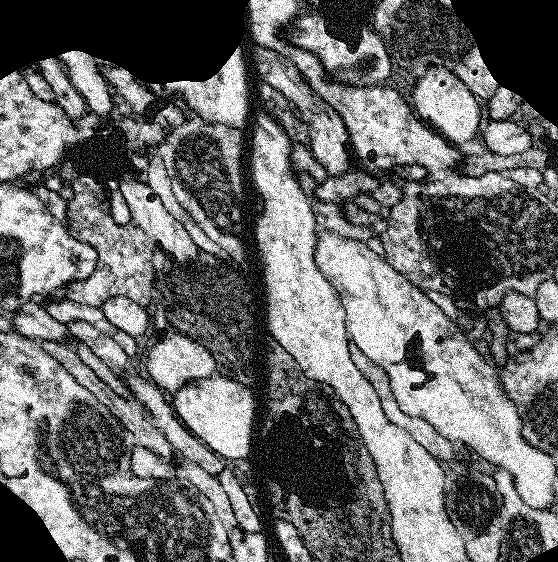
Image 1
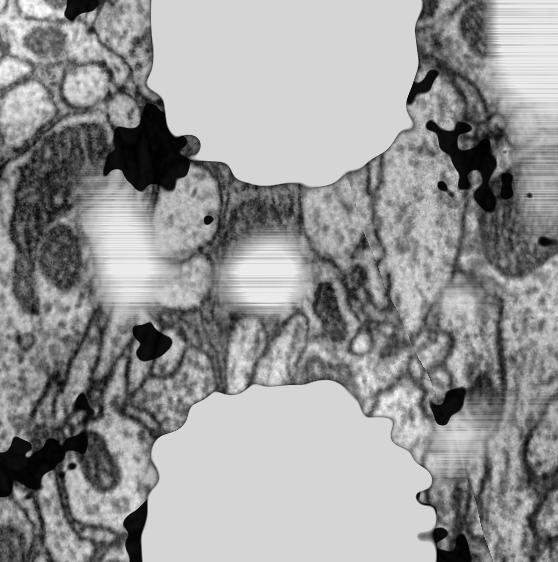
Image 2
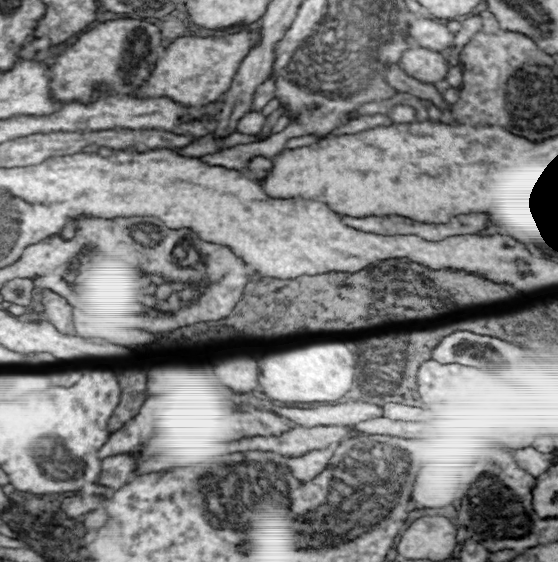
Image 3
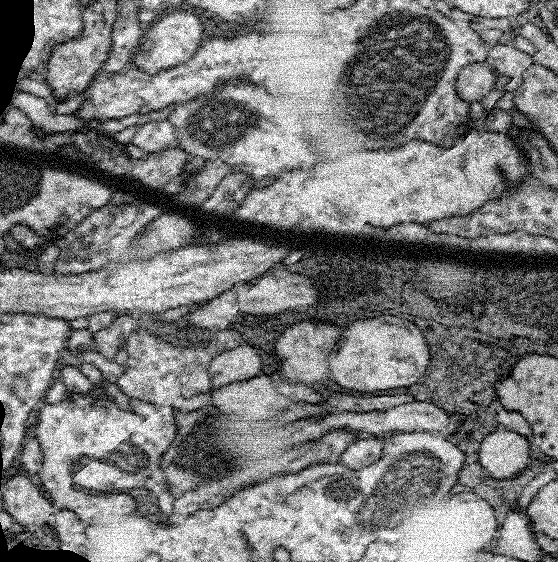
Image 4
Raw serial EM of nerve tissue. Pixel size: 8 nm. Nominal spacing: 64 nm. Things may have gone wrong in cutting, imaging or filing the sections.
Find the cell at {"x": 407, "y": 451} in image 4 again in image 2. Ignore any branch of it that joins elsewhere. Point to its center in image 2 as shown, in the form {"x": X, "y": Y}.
{"x": 24, "y": 252}

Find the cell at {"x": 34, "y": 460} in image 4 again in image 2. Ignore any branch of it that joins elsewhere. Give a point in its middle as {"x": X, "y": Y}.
{"x": 97, "y": 534}

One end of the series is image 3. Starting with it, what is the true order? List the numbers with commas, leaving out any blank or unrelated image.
3, 1, 2, 4

